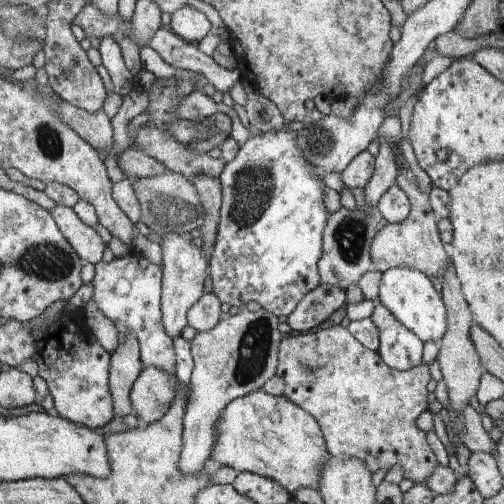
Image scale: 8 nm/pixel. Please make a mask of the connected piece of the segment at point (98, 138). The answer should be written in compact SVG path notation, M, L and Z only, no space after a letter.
M63 100L60 102L60 115L68 126L75 128L76 134L87 139L100 153L110 156L114 131L103 108L98 112L91 112Z

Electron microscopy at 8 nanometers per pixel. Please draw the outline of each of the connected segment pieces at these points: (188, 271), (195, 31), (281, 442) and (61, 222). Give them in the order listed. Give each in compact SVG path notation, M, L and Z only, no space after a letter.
M169 232L161 236L162 254L164 266L164 298L162 302L162 311L164 312L163 326L172 338L179 337L182 330L188 325L187 312L190 306L196 304L196 301L202 296L202 288L208 276L208 262L206 262L206 253L194 244L190 244L186 238L180 234Z
M182 6L171 14L170 29L190 43L199 43L210 30L208 17L196 7Z
M264 389L235 398L223 408L215 426L212 452L212 460L233 468L237 473L246 471L275 479L291 494L298 492L300 488L318 491L322 466L330 459L322 431L314 417L286 396L268 394Z
M64 205L54 206L51 214L55 217L64 238L84 259L85 263L96 264L102 261L105 243L100 239L96 230L83 221L72 207Z

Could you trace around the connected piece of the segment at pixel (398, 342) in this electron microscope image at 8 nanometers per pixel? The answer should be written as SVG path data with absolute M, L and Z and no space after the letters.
M379 299L374 302L371 319L379 332L379 355L390 367L410 370L422 363L423 342L408 330Z

